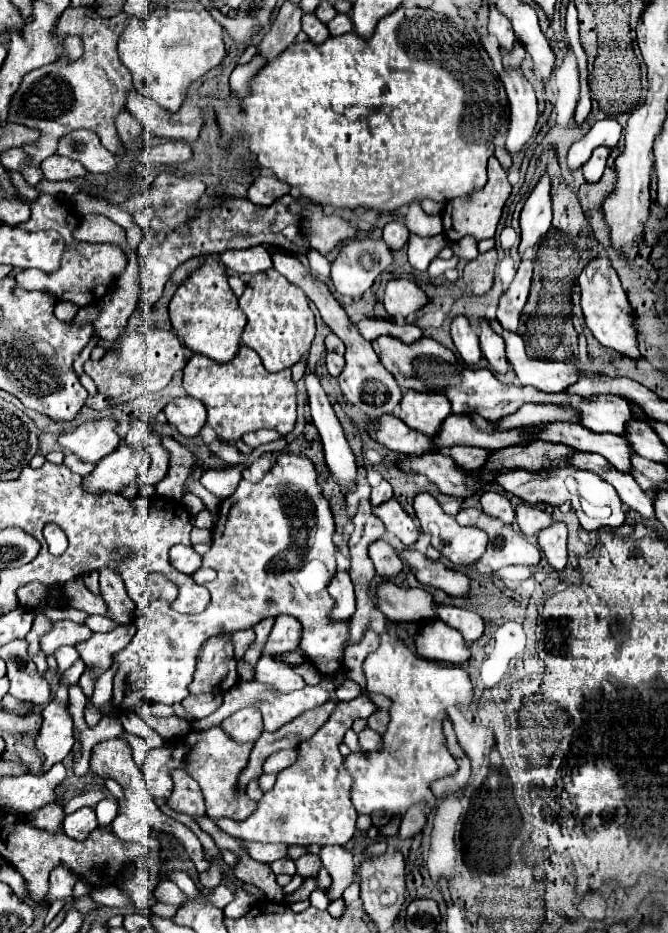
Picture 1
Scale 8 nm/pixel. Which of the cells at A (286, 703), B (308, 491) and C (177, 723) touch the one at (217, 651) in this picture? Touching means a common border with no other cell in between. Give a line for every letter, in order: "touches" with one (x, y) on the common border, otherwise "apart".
A: touches (232, 687)
B: touches (198, 655)
C: apart

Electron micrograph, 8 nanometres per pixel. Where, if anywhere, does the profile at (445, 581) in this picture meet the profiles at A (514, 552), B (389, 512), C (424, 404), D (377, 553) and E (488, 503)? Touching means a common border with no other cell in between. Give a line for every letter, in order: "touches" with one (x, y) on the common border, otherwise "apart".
A: apart
B: touches (402, 543)
C: apart
D: touches (396, 552)
E: apart

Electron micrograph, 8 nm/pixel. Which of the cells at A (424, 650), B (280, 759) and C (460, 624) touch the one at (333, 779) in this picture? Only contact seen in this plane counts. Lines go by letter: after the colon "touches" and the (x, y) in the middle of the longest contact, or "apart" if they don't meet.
A: apart
B: touches (291, 764)
C: apart

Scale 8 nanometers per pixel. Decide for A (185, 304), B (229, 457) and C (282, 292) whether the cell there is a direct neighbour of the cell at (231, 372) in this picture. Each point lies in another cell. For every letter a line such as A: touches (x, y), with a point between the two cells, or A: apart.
A: touches (215, 360)
B: touches (225, 442)
C: touches (262, 361)

